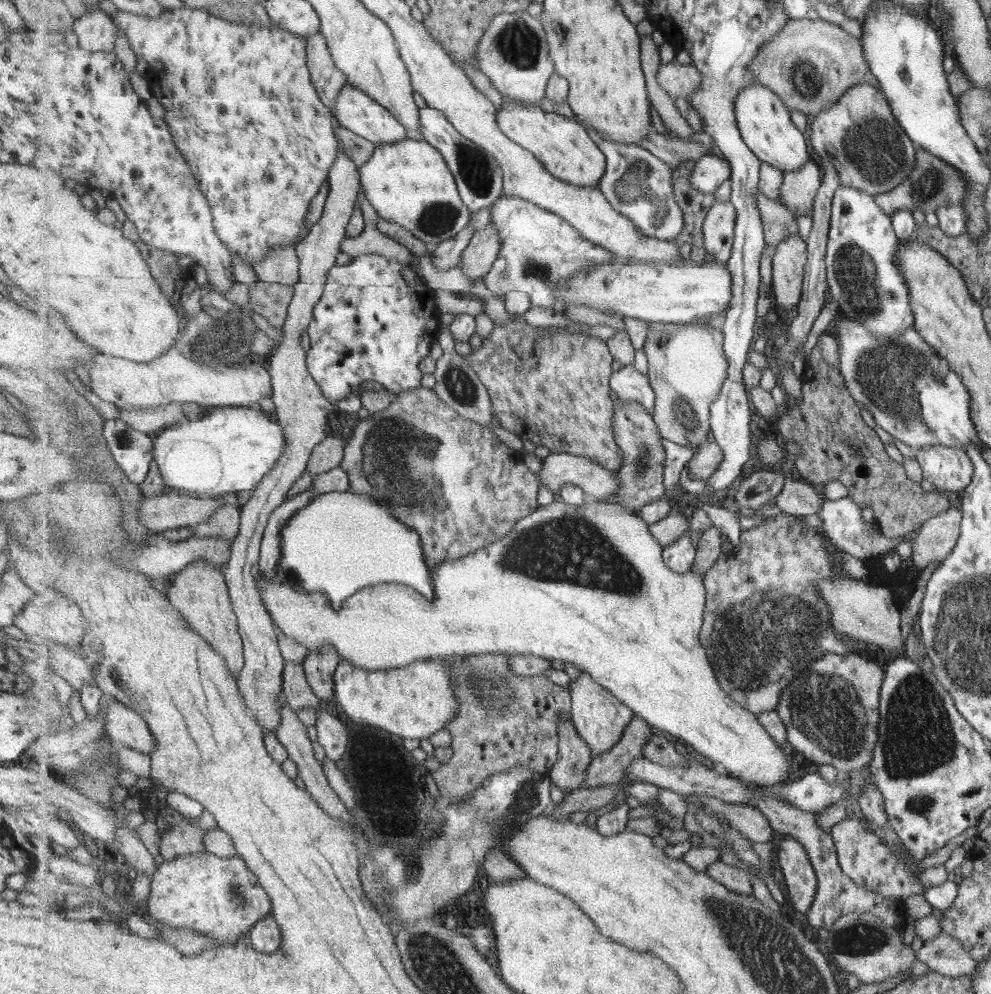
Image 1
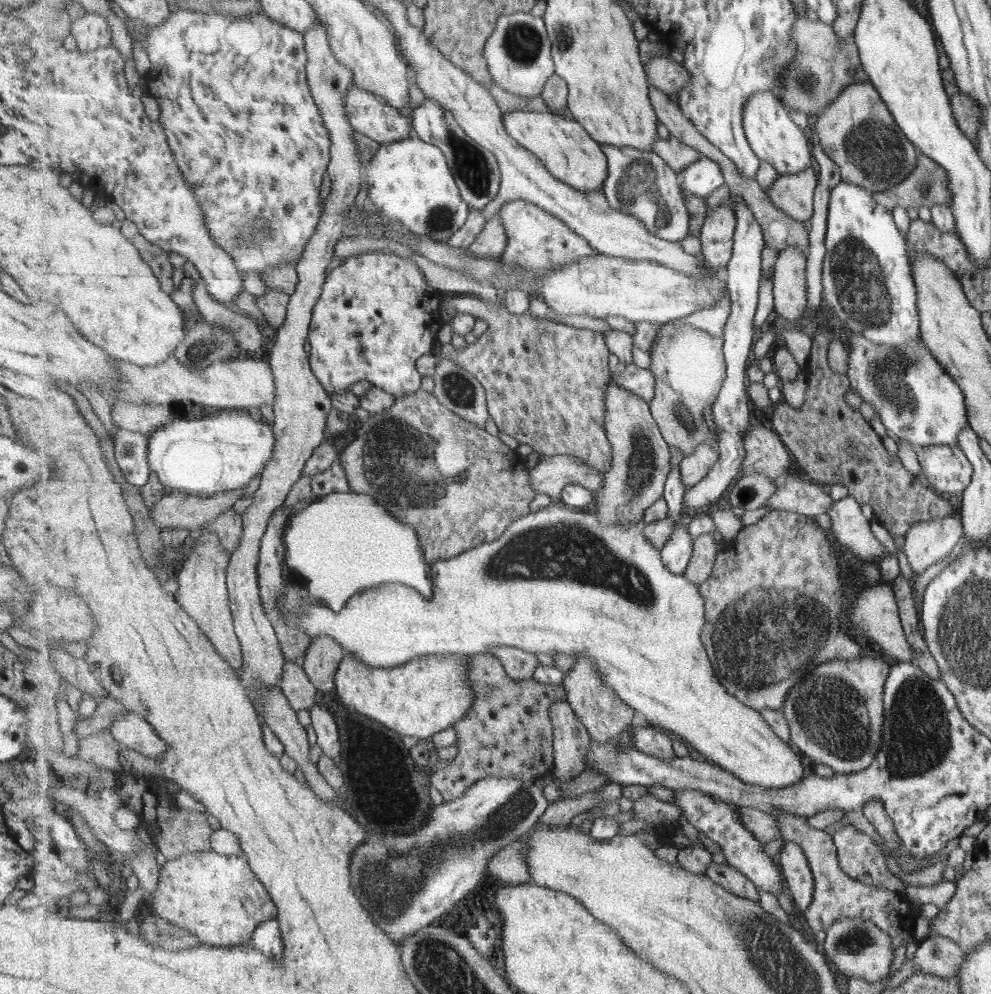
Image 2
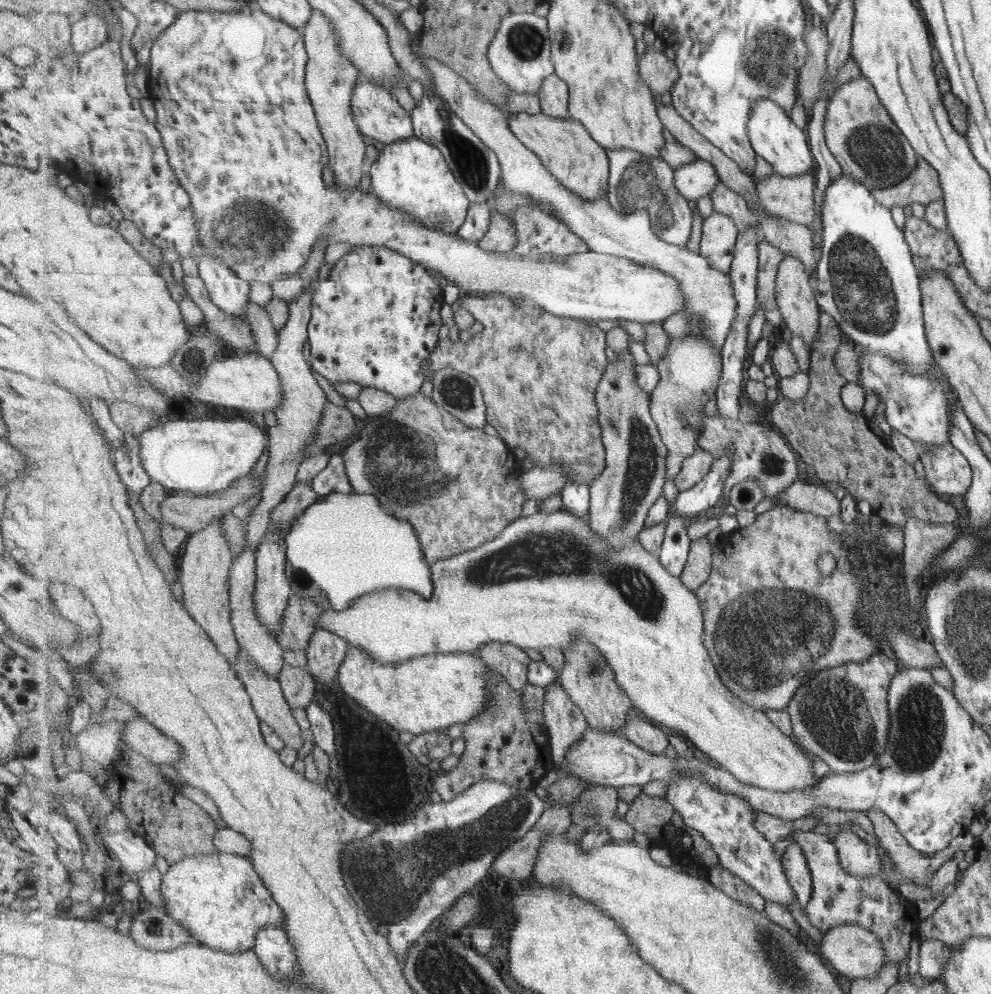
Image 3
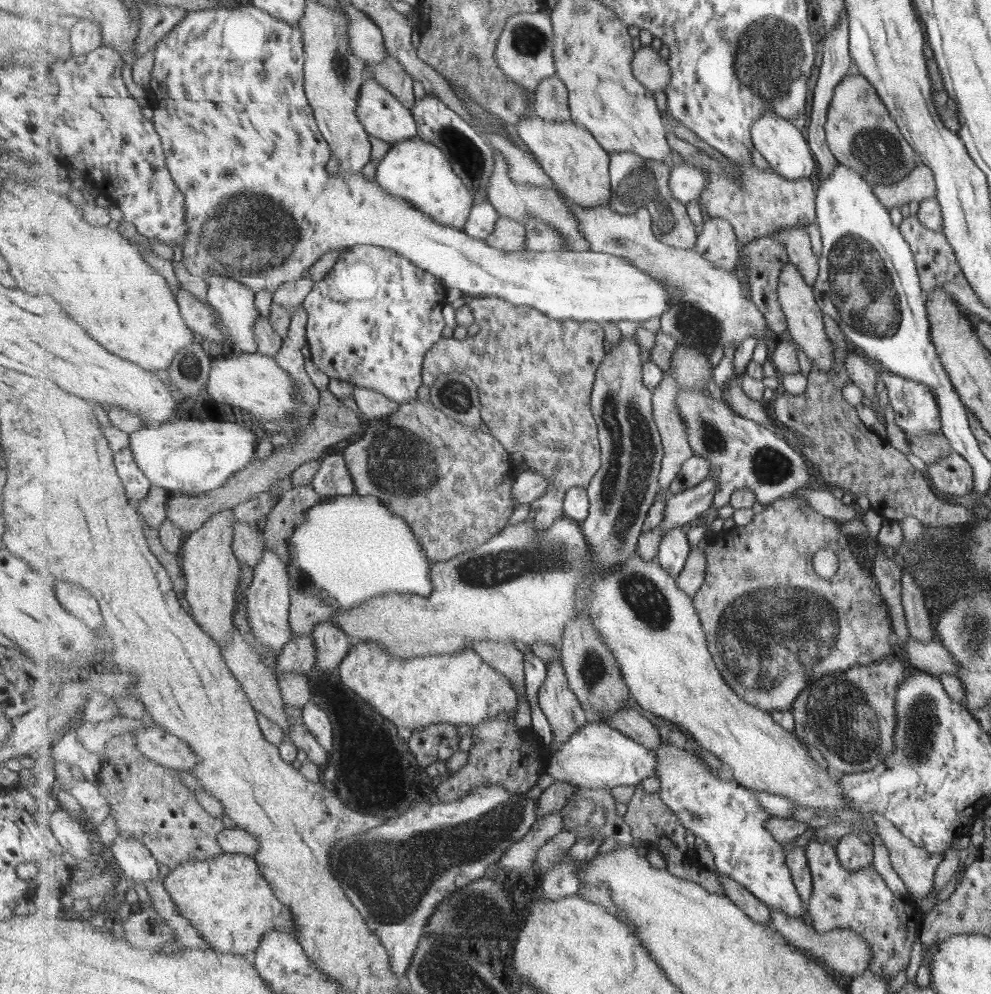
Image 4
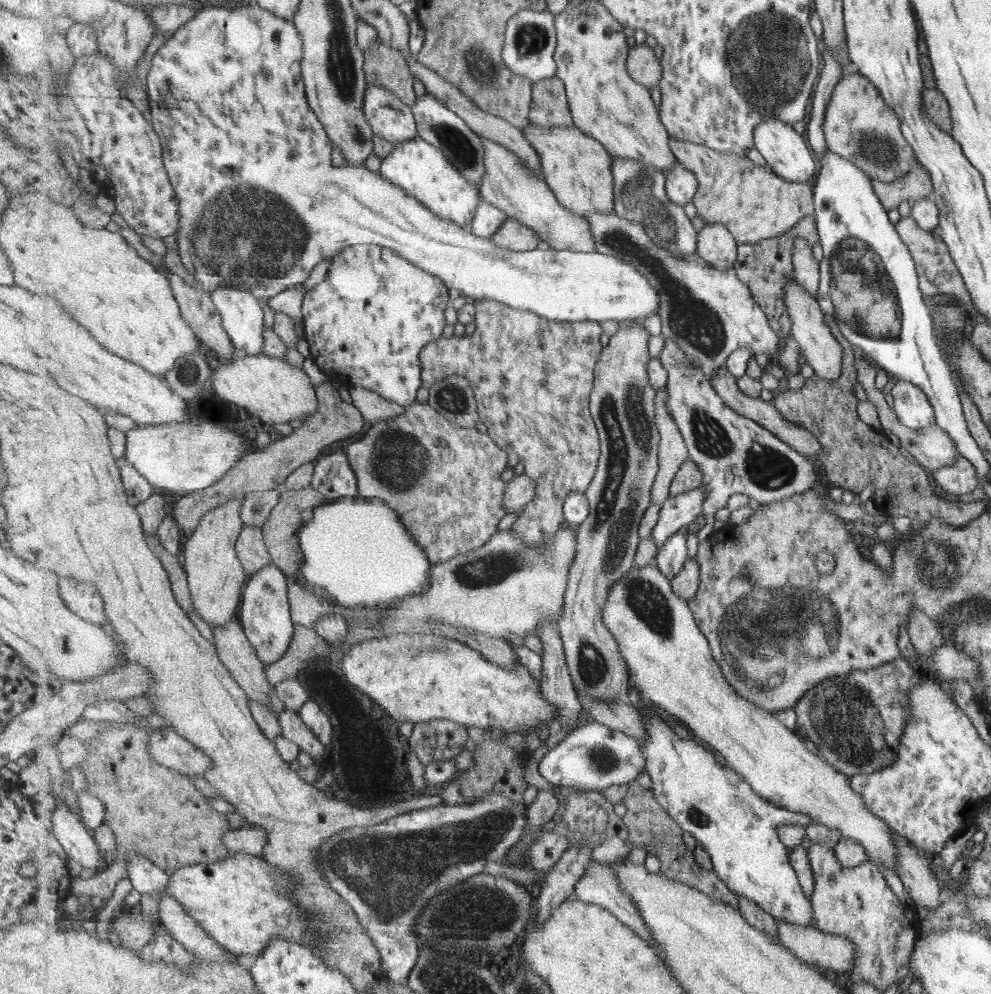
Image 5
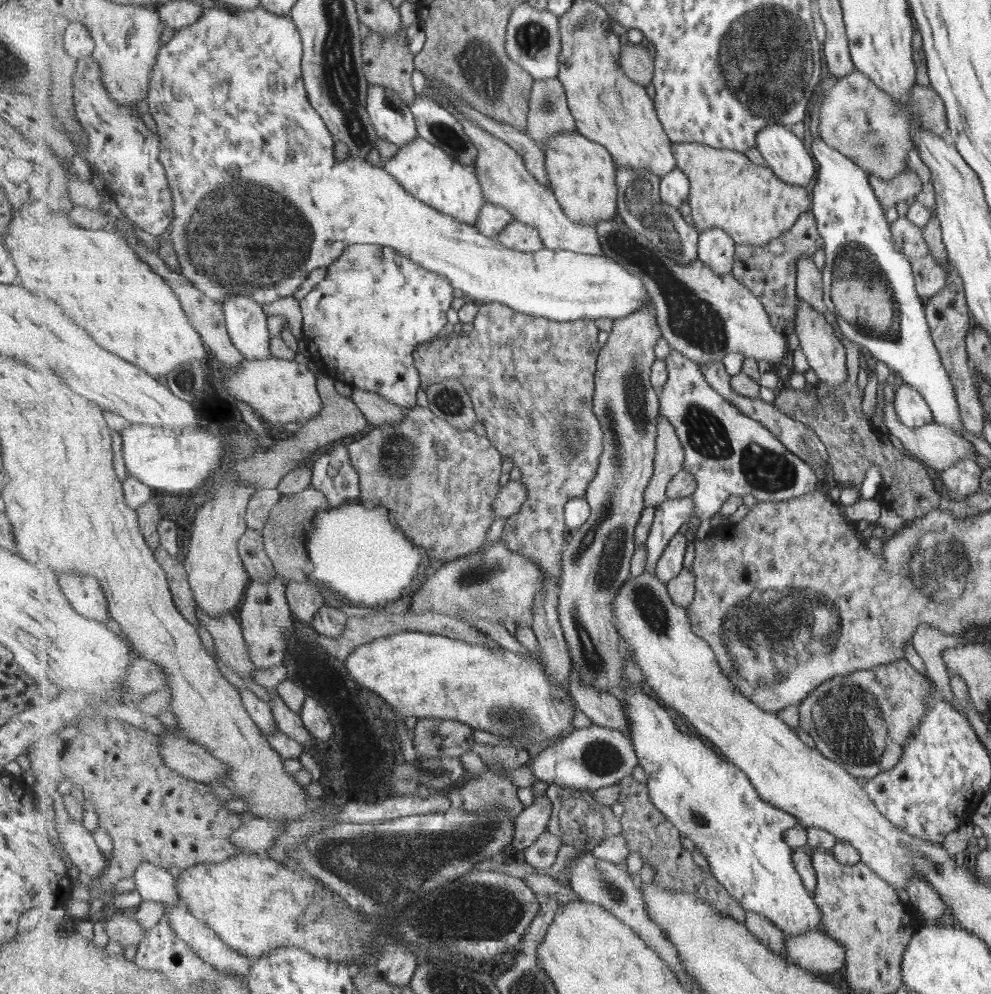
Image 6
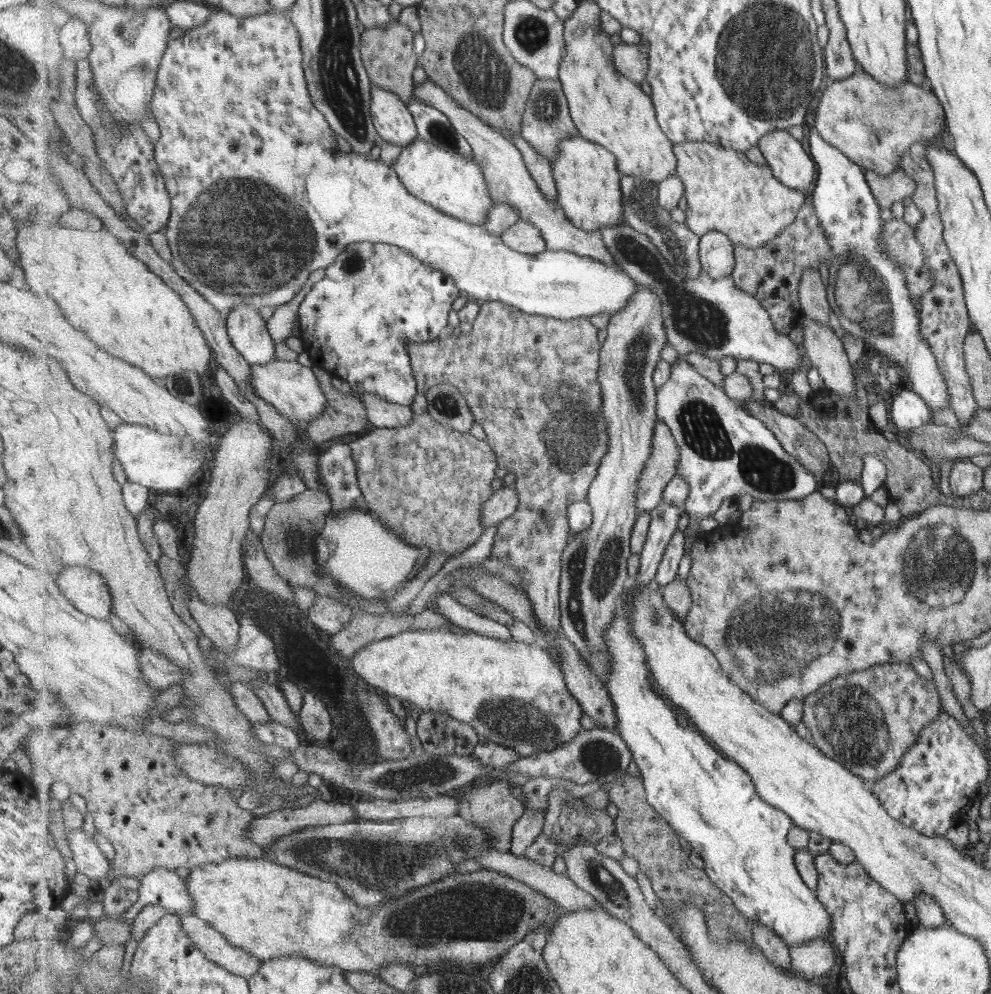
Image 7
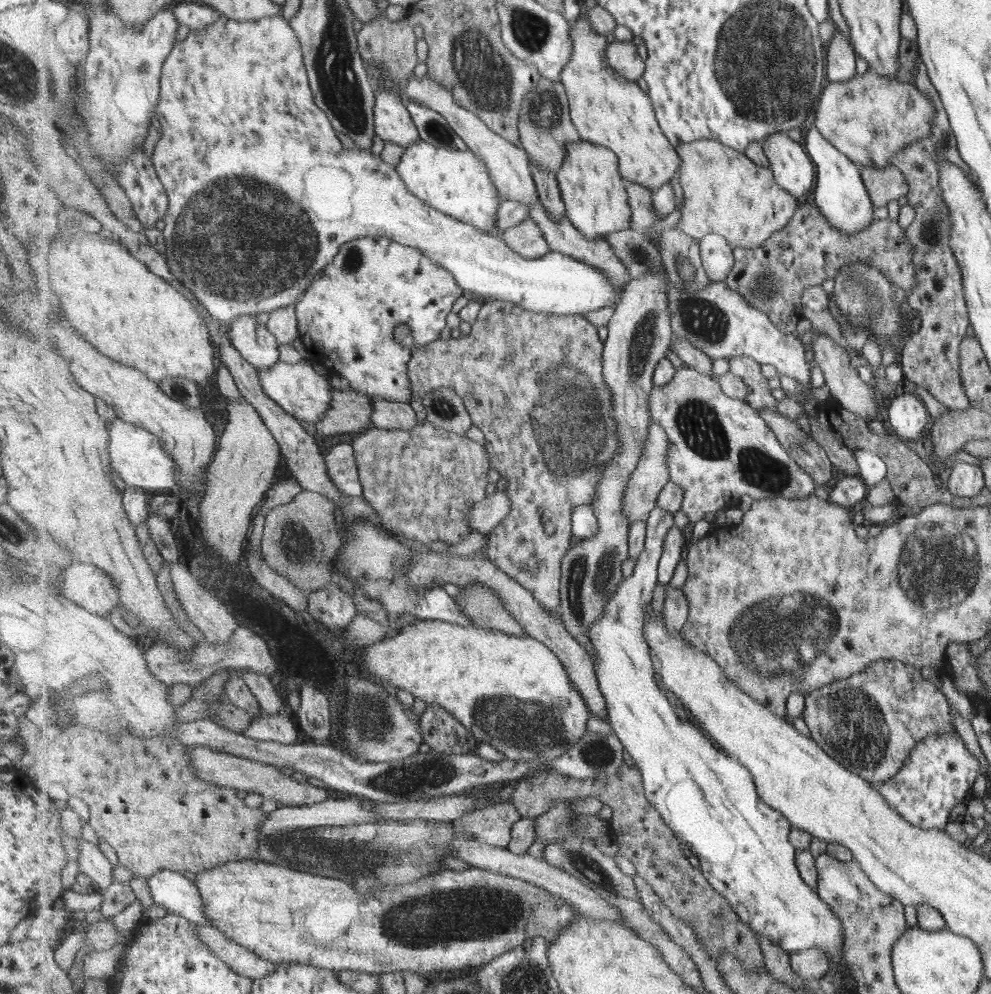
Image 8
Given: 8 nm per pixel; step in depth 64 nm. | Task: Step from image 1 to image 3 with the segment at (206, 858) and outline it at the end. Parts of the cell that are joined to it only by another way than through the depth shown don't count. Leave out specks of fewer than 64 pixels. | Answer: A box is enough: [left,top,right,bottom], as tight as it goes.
[162,852,286,954]

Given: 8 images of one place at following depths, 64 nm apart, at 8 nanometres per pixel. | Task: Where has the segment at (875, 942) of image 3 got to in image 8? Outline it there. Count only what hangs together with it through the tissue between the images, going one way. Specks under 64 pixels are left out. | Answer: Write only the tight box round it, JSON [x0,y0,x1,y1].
[791,948,831,978]

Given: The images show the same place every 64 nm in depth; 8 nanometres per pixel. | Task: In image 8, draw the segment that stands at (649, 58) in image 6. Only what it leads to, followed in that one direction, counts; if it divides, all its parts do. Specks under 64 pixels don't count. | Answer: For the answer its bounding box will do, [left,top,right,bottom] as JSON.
[607,41,646,80]

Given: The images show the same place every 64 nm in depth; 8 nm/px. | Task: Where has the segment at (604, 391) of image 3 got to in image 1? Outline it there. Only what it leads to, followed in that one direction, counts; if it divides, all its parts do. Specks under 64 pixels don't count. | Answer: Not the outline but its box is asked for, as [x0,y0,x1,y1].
[610,395,667,516]

